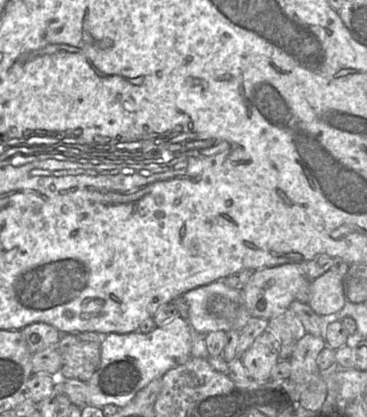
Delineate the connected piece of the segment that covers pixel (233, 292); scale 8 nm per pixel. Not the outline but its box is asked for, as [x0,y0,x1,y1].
[169,280,252,334]

